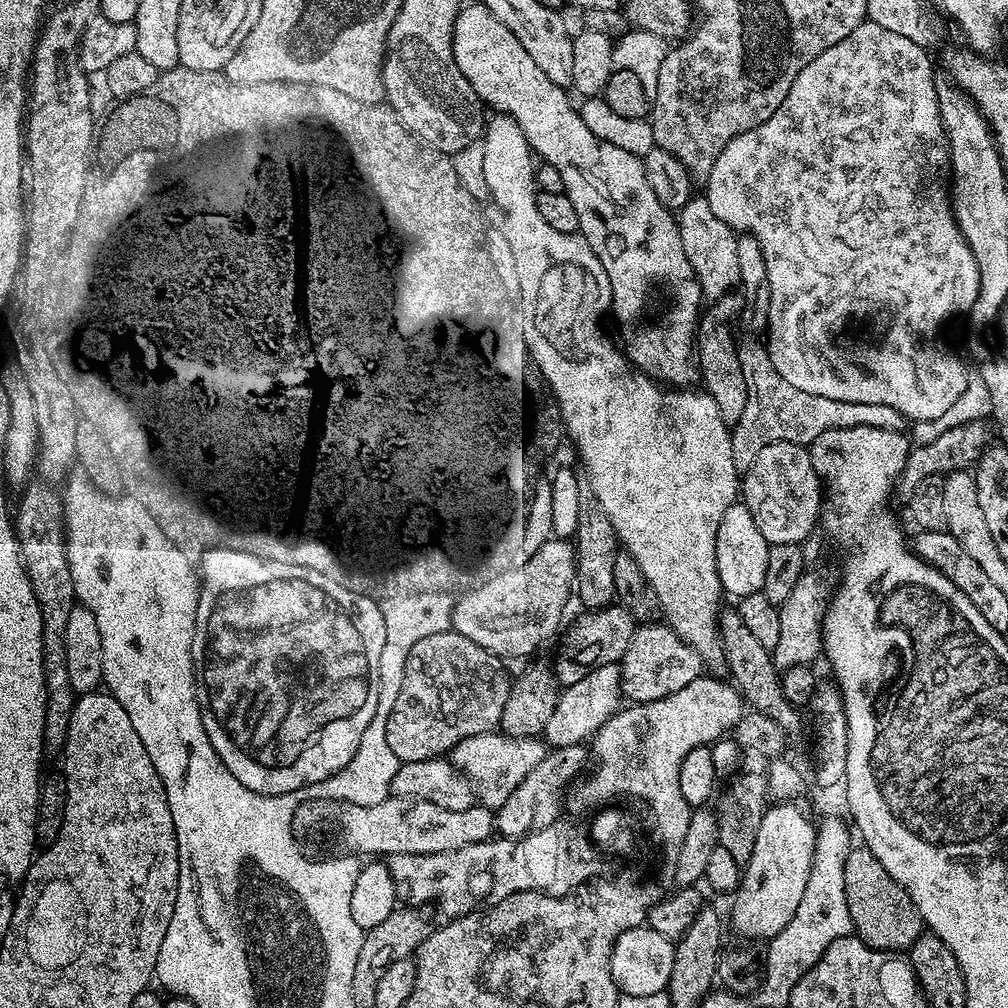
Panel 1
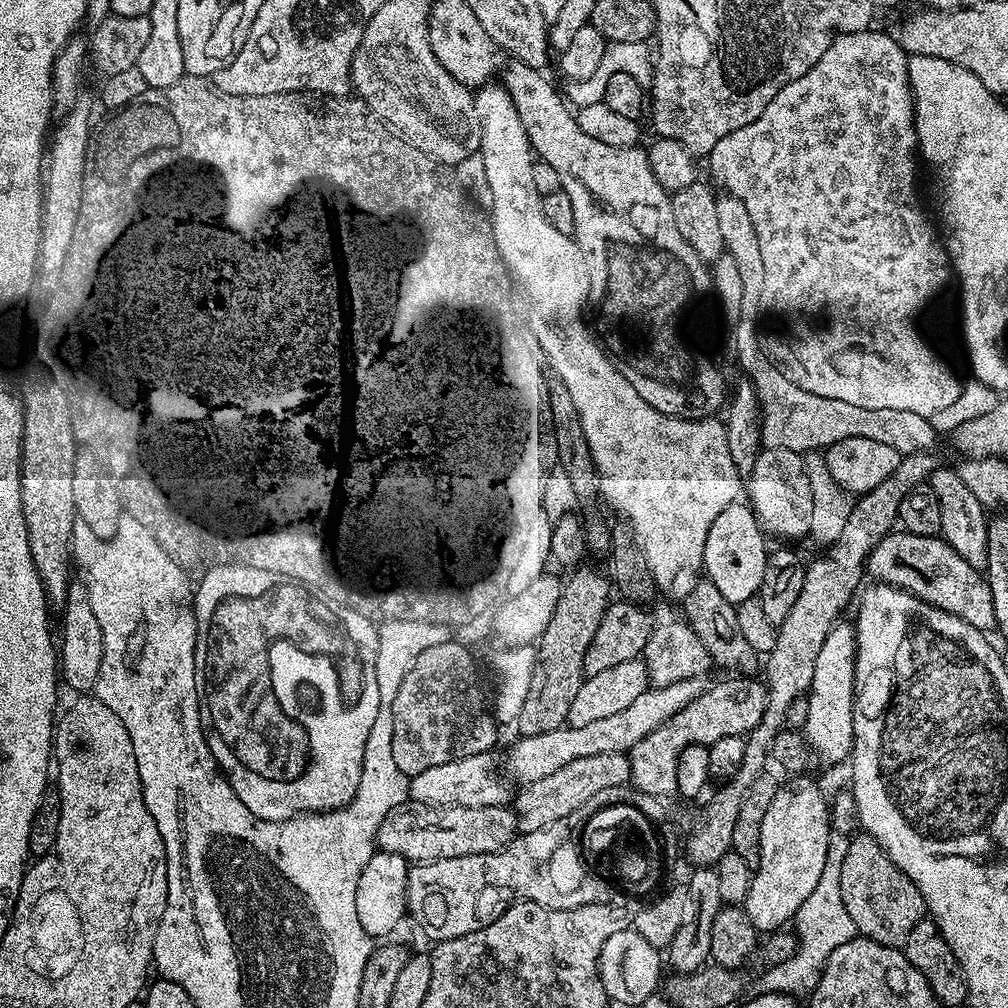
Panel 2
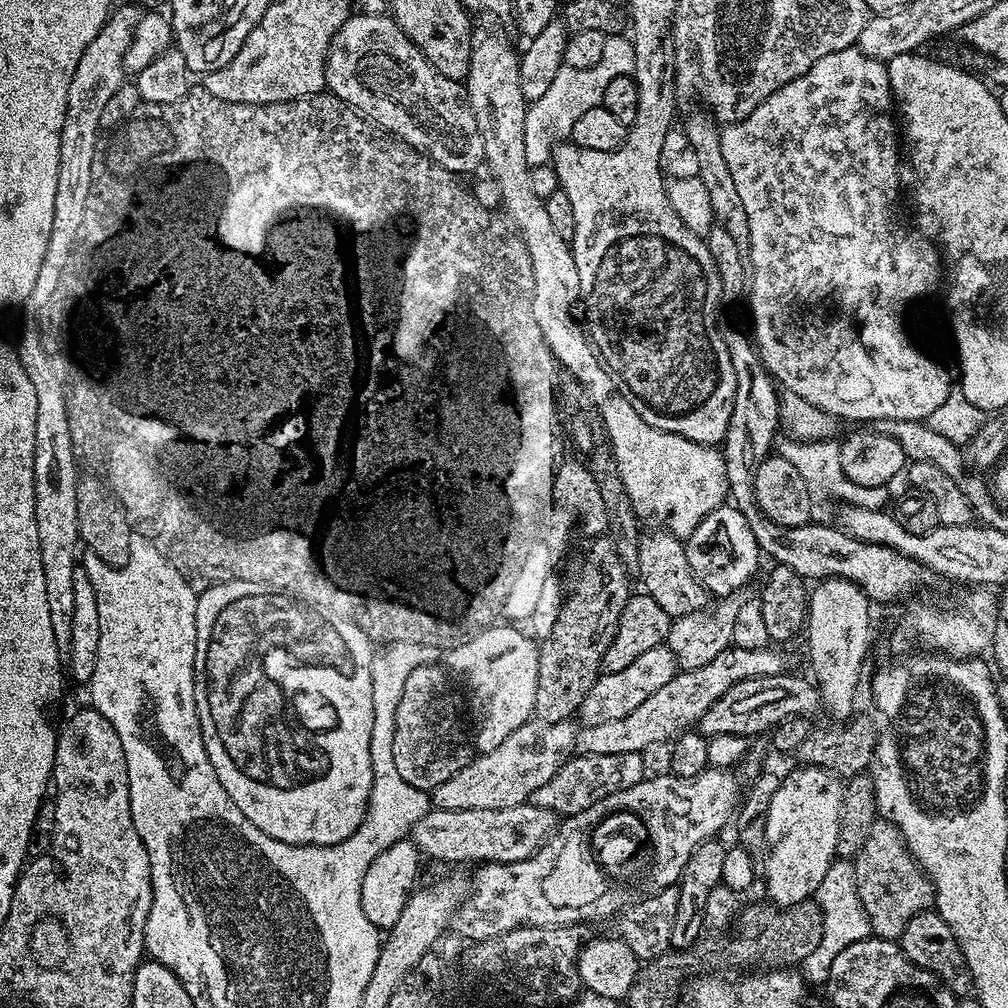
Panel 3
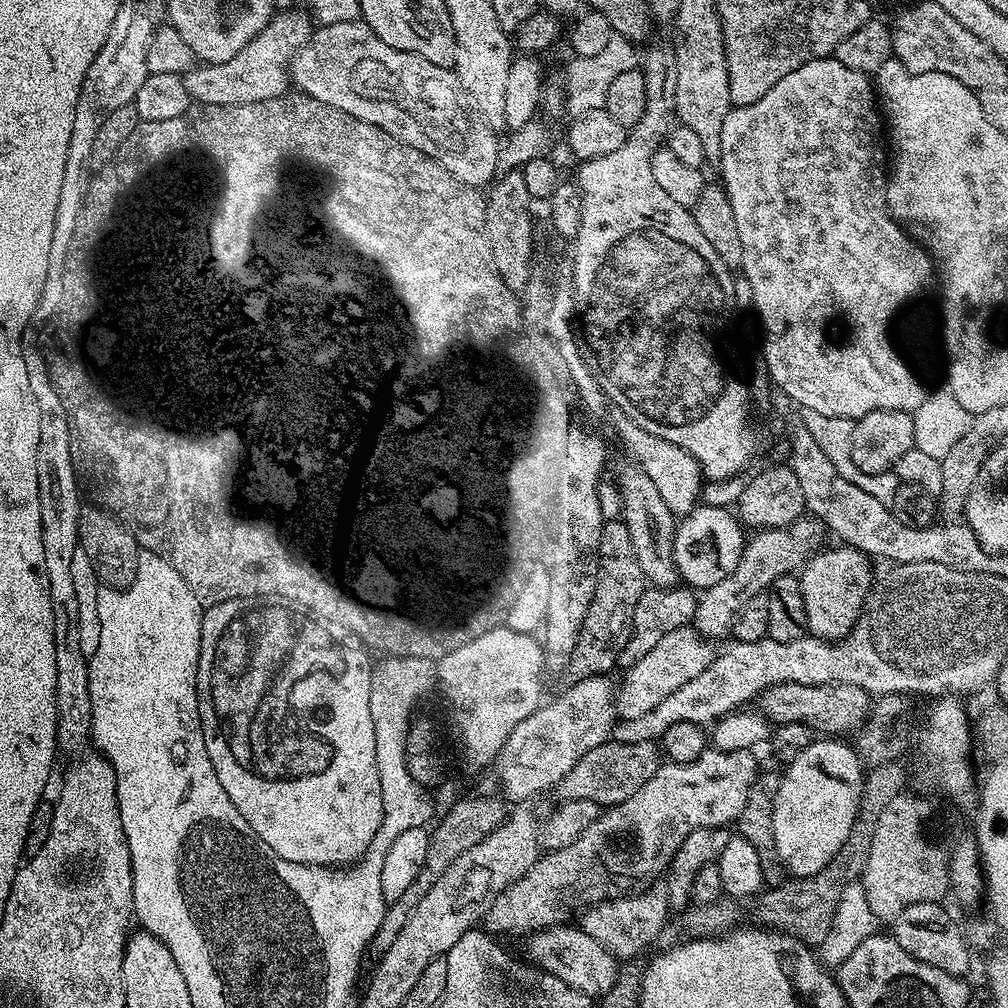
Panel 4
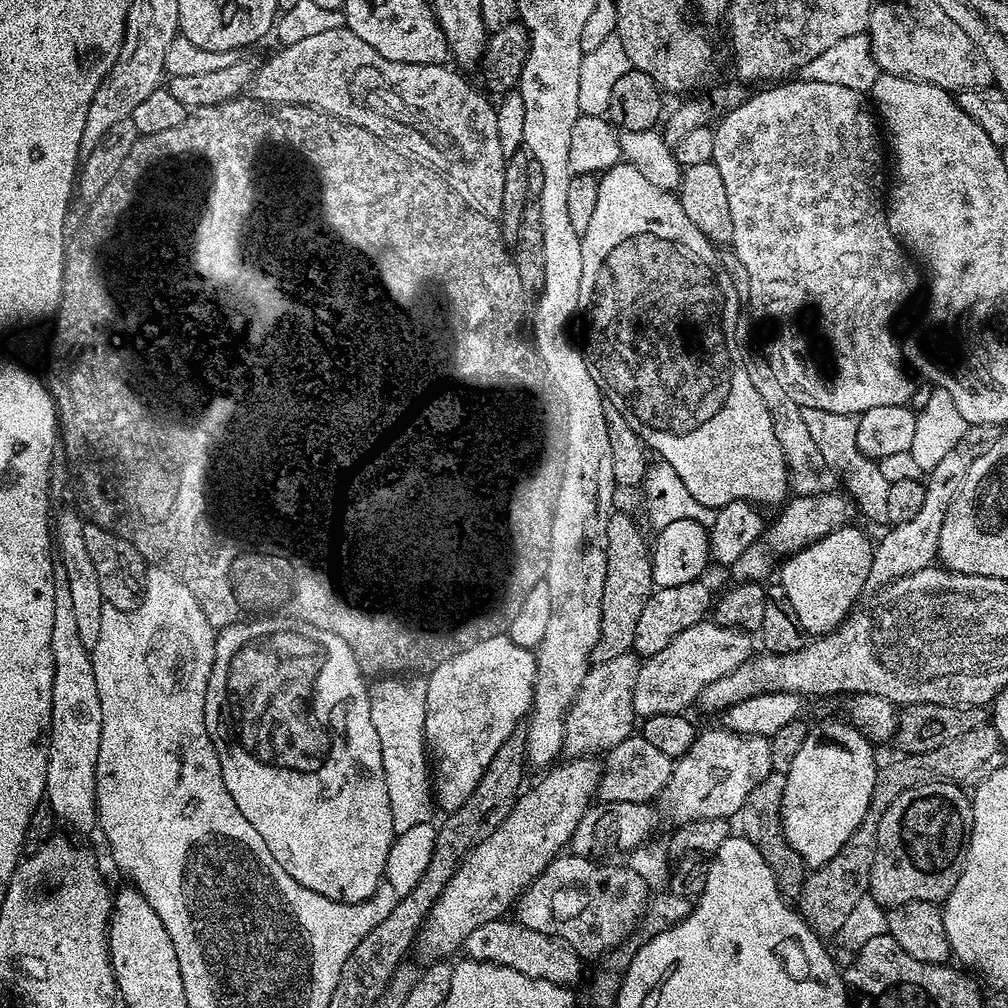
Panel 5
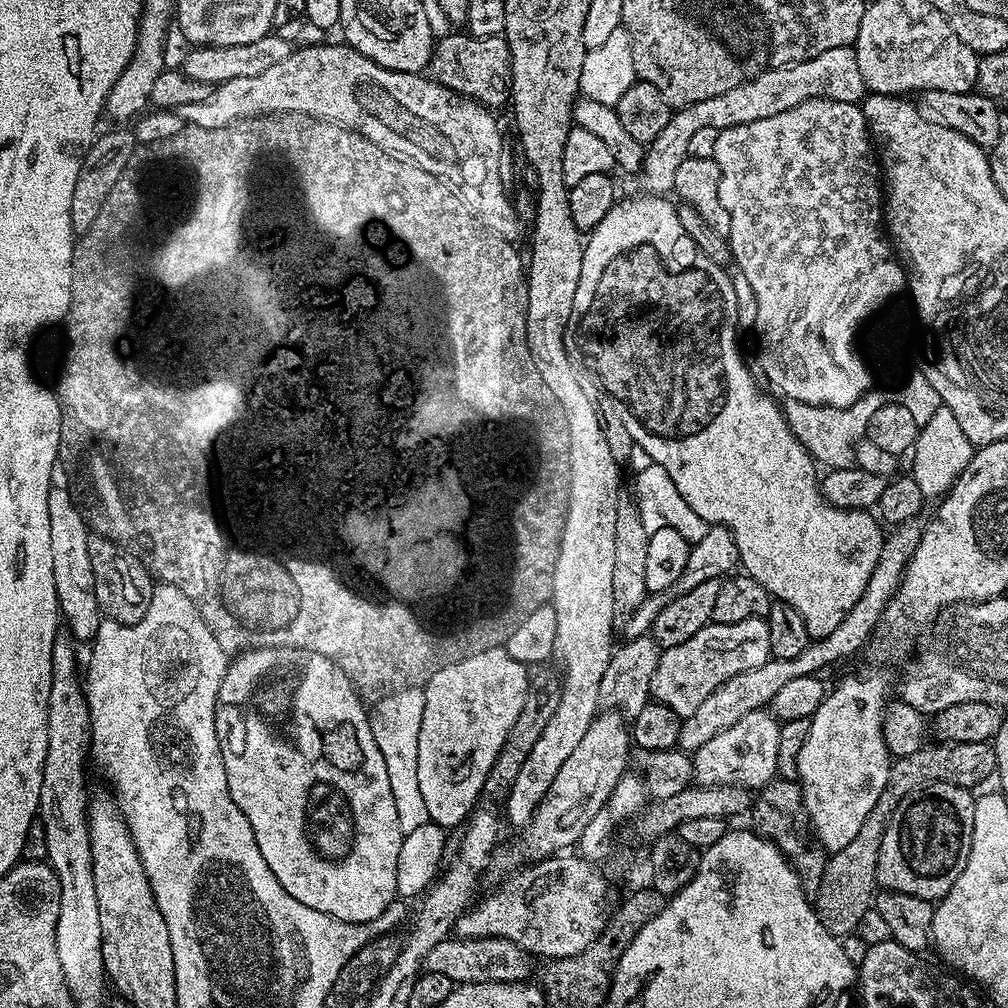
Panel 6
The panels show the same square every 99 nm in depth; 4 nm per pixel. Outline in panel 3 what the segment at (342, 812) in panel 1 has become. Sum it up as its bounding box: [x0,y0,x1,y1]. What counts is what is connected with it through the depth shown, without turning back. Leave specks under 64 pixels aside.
[412,802,558,863]

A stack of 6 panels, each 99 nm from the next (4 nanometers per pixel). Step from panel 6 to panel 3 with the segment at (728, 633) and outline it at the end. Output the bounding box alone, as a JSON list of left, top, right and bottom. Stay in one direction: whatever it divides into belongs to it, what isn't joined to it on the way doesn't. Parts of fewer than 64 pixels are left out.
[578,646,678,725]

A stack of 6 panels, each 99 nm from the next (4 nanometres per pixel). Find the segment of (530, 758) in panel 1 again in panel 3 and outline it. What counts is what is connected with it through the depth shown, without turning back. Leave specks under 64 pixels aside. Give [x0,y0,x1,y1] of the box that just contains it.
[575,646,785,756]

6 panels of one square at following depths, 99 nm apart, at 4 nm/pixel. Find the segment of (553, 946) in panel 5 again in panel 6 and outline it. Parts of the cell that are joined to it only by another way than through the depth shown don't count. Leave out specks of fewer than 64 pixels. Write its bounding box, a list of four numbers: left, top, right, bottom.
[423,937,533,985]

